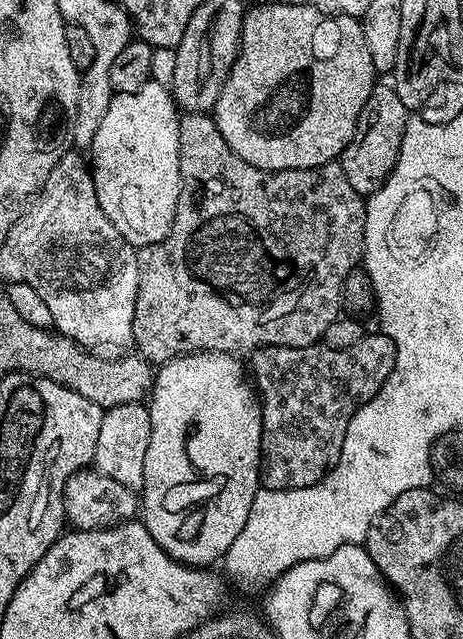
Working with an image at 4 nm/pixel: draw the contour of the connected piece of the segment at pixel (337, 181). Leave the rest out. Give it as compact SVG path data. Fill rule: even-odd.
M210 113L206 114L183 114L179 119L179 199L177 200L177 212L173 216L173 228L169 228L169 236L165 236L165 240L161 240L152 246L138 247L139 255L139 283L137 284L137 300L133 308L133 336L131 342L134 349L138 351L142 357L146 358L152 364L162 364L180 358L182 354L197 354L200 350L212 350L213 352L221 352L222 354L233 354L236 356L247 356L259 349L260 346L292 346L293 348L301 348L302 346L316 345L322 339L325 328L329 328L329 324L333 324L333 320L341 317L341 307L343 305L343 285L346 278L351 272L360 265L363 256L363 241L365 240L365 212L367 204L364 195L359 194L353 188L353 184L349 184L349 180L345 176L342 165L338 161L326 162L317 168L297 168L296 170L262 170L253 164L249 164L245 160L241 160L241 156L237 156L237 152L233 152L233 148L229 148L225 144L225 136L221 136L221 132L217 128L214 117Z

